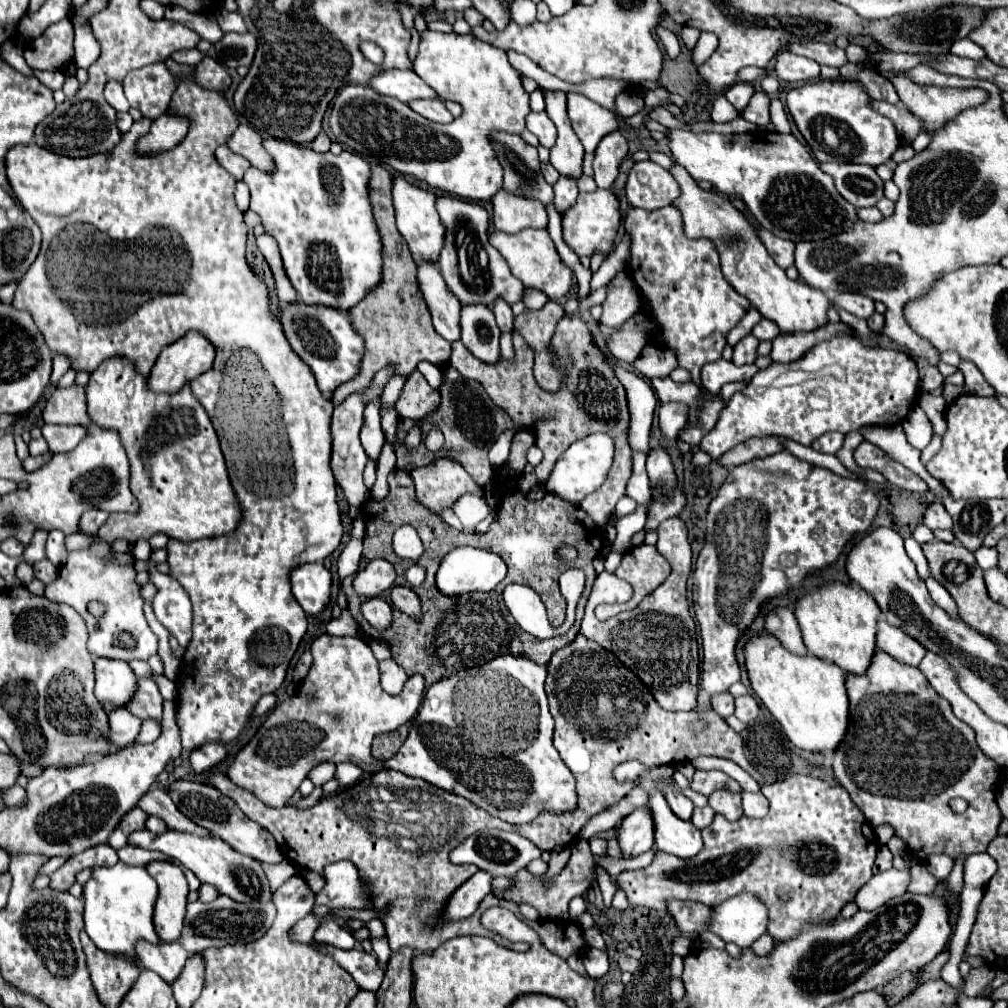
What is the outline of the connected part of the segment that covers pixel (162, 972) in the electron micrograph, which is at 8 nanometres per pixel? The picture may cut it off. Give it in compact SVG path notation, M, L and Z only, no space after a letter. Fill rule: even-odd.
M136 942L136 956L140 960L140 966L146 970L154 970L158 976L162 976L166 982L174 982L178 974L184 968L184 962L188 958L188 952L182 948L180 942Z

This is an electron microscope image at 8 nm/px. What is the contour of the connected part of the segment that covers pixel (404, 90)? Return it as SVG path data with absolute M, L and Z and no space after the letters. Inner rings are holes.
M388 70L370 82L370 86L384 96L392 96L404 104L412 100L442 100L418 74L410 70Z

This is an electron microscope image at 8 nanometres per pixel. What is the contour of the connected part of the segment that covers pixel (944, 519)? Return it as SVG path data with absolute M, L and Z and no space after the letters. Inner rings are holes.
M940 500L930 502L930 504L926 506L922 522L924 522L930 530L936 530L936 528L952 528L952 518L950 518L950 514L946 514L946 508L942 506Z

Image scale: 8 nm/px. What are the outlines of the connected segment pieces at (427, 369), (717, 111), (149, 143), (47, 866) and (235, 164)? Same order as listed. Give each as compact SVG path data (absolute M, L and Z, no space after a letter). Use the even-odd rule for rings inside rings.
M420 362L418 364L418 372L424 374L424 378L428 378L428 384L432 388L438 388L442 382L442 374L438 370L438 366L430 366L430 362Z
M718 94L716 100L712 100L712 120L714 122L732 122L736 118L734 106L724 98L724 94Z
M162 114L152 122L150 134L138 142L138 152L150 154L158 150L166 150L170 146L176 146L188 132L188 118L178 114Z
M64 856L52 857L41 866L37 873L37 876L51 875L56 870L58 870L58 868L60 868L67 860L68 858L64 858Z
M219 146L215 151L215 156L218 163L224 166L236 180L242 180L244 172L248 170L248 162L242 156L230 152L226 146Z

